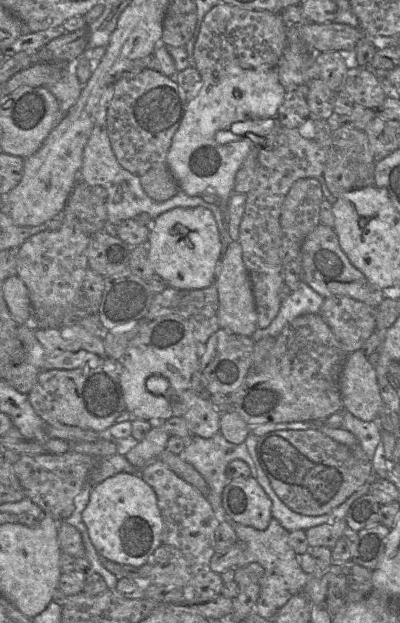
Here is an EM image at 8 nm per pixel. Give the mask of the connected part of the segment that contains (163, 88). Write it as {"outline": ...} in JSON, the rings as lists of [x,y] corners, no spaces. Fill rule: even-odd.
{"outline":[[[144,69],[138,74],[124,73],[114,84],[114,95],[109,102],[106,117],[107,134],[118,163],[137,176],[143,175],[155,164],[165,163],[187,102],[175,77],[169,78],[154,69]]]}

